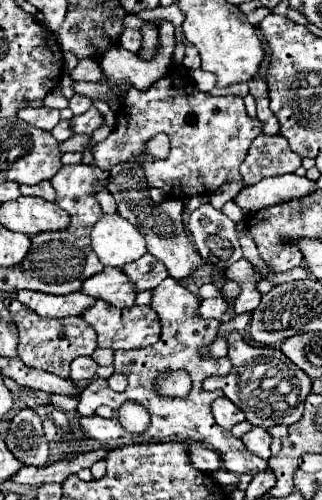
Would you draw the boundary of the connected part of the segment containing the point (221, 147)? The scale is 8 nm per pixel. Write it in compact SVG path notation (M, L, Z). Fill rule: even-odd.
M176 38L174 54L172 54L172 66L168 72L156 80L148 90L136 90L136 88L126 88L124 100L120 104L120 110L116 112L116 128L110 132L110 136L96 144L92 148L94 162L100 170L110 170L118 162L126 162L134 154L140 154L144 148L144 142L150 140L154 134L168 134L170 136L170 154L166 160L156 160L154 164L144 164L148 186L162 190L168 198L176 200L186 200L192 196L210 196L216 192L220 186L232 180L242 180L242 174L238 166L242 164L252 140L262 132L258 118L250 118L244 108L244 100L240 96L212 96L208 92L198 90L194 84L188 82L188 76L182 72L182 58L184 58L186 44Z

